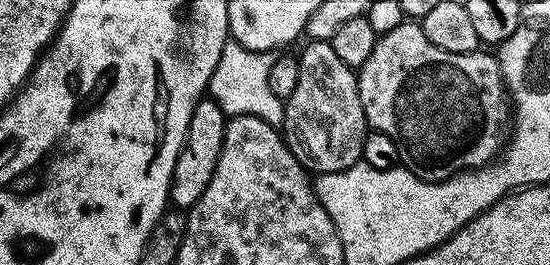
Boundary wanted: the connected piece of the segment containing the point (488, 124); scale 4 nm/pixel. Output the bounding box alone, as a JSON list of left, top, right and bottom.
[357,19,513,181]

